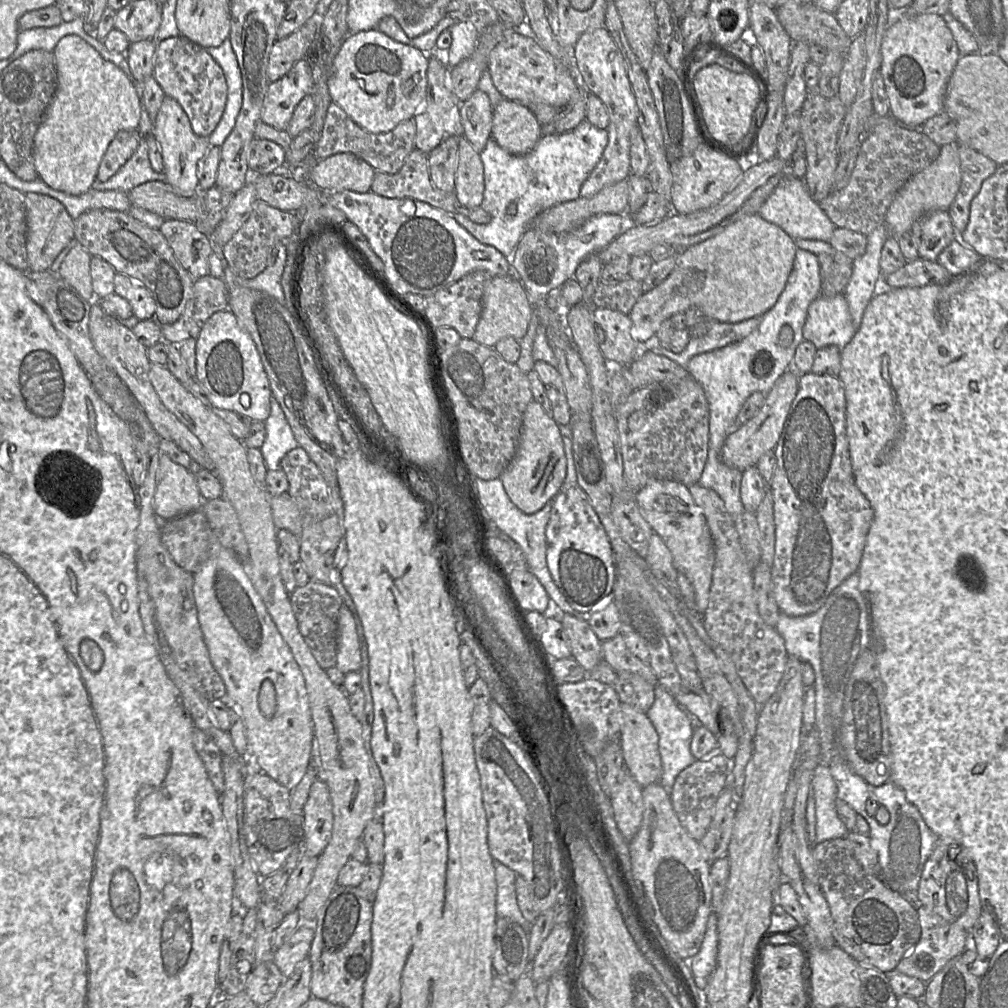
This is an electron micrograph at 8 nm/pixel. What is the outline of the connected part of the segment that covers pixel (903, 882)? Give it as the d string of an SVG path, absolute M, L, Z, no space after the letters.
M888 780L880 786L869 785L869 789L871 796L885 806L890 815L885 825L879 824L874 816L862 816L869 825L870 844L878 855L879 878L900 895L917 894L924 864L938 837L927 826L917 807L907 800L905 792L892 781Z

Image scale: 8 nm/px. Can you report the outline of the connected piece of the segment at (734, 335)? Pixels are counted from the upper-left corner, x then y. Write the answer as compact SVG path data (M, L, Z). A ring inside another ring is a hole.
M762 317L750 318L738 323L709 320L710 328L707 334L698 338L691 337L687 347L680 354L676 354L661 345L657 335L644 343L639 343L639 353L640 351L652 350L686 369L688 362L694 356L743 340L759 326L761 320Z

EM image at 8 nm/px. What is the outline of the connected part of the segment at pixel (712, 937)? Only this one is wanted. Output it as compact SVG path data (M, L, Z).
M712 911L708 917L706 932L698 953L690 959L697 987L704 990L715 971L718 955L718 916Z

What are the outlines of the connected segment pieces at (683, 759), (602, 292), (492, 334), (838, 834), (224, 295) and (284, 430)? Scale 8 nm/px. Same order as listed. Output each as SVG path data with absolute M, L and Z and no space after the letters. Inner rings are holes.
M660 684L654 687L654 702L646 714L659 738L659 753L663 767L660 783L670 796L678 774L697 761L690 750L694 729L686 710Z
M632 278L615 285L599 282L593 296L593 306L629 314L643 293L642 281Z
M512 274L488 277L483 288L481 315L472 339L487 347L494 347L507 337L521 340L527 333L532 315L528 293L518 278Z
M820 763L815 767L812 787L816 814L815 843L846 837L849 831L835 808L837 785L826 764Z
M200 277L194 282L192 297L180 318L172 324L160 325L162 340L179 345L189 338L197 339L208 318L228 308L228 287L224 279Z
M271 396L269 403L270 413L264 421L266 437L259 449L267 470L276 470L286 453L299 445L277 400Z

